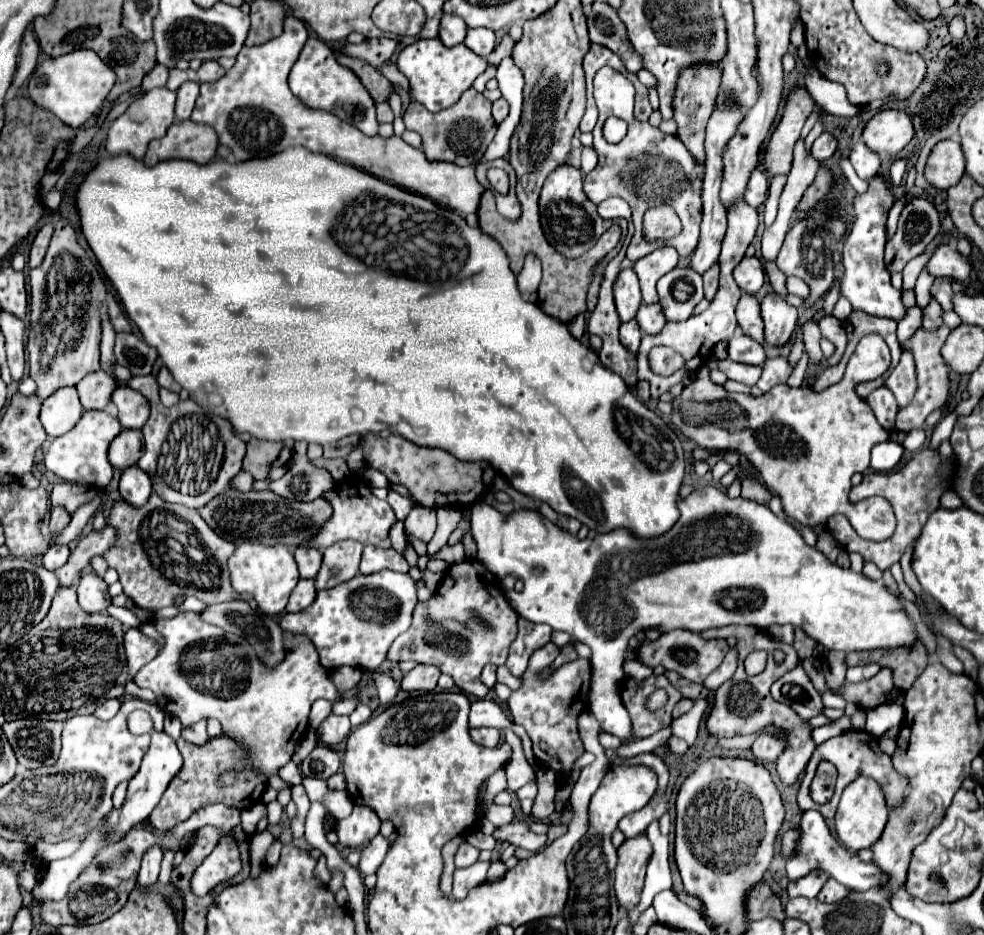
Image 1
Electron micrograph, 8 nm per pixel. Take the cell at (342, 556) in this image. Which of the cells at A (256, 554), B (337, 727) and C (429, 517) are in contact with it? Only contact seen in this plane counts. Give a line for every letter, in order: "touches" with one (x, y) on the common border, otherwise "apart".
A: apart
B: apart
C: apart

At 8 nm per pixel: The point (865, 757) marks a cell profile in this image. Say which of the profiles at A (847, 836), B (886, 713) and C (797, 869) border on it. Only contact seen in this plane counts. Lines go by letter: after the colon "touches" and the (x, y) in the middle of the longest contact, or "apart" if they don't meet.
A: touches (854, 780)
B: touches (871, 734)
C: touches (816, 810)

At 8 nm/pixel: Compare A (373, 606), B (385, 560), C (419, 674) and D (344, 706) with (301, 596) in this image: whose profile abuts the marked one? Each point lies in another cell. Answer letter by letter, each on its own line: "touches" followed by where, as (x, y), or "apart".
A: touches (304, 608)
B: apart
C: apart
D: apart

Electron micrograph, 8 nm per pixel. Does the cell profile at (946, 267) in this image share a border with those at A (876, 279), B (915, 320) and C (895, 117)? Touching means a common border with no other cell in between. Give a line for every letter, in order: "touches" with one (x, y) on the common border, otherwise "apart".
A: apart
B: apart
C: apart

